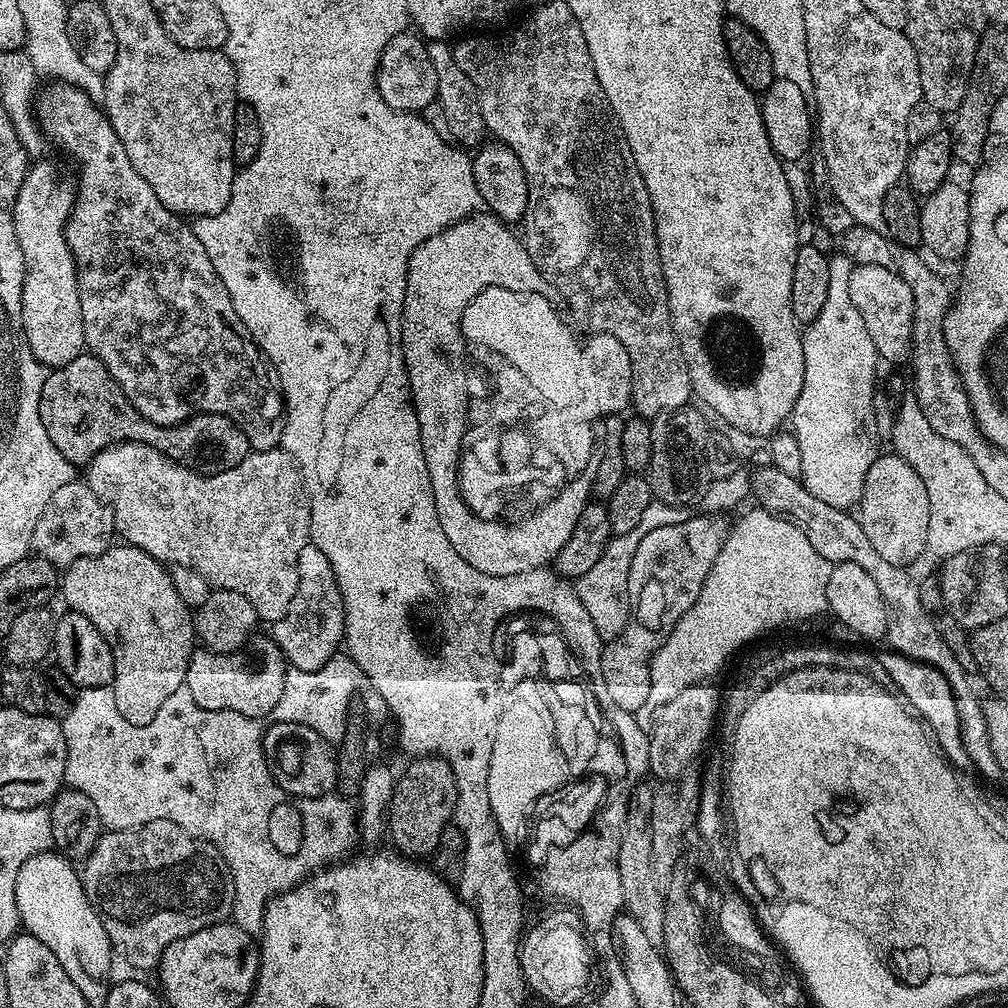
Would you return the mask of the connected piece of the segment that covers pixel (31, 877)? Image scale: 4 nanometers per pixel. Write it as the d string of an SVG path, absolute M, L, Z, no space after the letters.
M49 850L30 857L18 870L16 905L25 933L45 943L62 964L70 981L85 994L108 991L112 980L114 949L96 908L86 898L77 865L67 856Z

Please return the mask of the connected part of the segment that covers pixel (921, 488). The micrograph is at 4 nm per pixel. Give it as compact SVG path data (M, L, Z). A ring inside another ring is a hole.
M895 452L881 453L867 470L858 505L858 519L870 546L874 546L886 562L912 566L920 555L925 555L930 522L929 495L917 471Z

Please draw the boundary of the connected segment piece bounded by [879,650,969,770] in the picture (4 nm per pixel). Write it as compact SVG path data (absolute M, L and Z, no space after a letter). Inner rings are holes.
M895 650L879 653L882 666L890 678L894 678L899 695L906 701L907 707L926 725L927 731L934 737L934 743L941 753L957 768L969 767L968 755L960 741L960 719L956 709L956 698L946 678L934 666L911 660Z

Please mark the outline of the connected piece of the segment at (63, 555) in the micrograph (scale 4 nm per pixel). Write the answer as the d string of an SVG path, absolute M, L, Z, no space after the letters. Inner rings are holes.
M74 479L59 488L54 498L50 498L46 510L42 510L42 518L38 518L32 531L31 547L35 555L46 557L57 569L63 570L78 562L78 558L97 556L113 547L115 532L111 508L103 504L94 490L90 490L87 482Z

